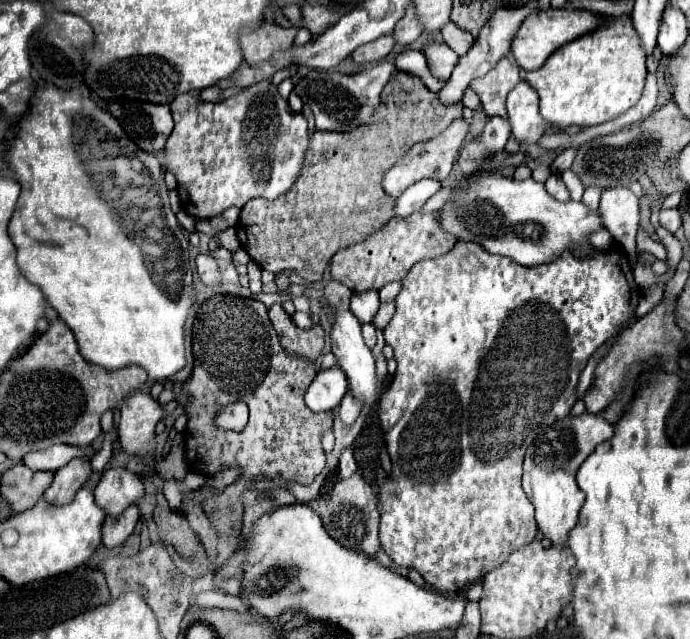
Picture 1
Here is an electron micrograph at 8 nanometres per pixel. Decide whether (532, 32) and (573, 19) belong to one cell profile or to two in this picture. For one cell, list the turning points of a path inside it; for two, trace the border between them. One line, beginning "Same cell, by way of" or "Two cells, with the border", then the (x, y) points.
Same cell, by way of (552, 34)

